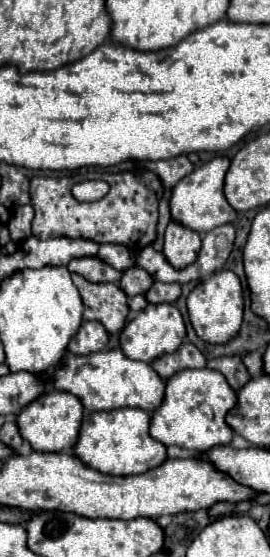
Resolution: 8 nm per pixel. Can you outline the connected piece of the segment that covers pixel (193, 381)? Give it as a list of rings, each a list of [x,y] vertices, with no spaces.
[[[179,370],[165,380],[165,396],[161,406],[157,406],[151,414],[149,434],[165,446],[175,444],[191,452],[205,452],[213,446],[229,444],[233,432],[225,424],[225,414],[235,406],[235,402],[235,390],[217,370]]]

